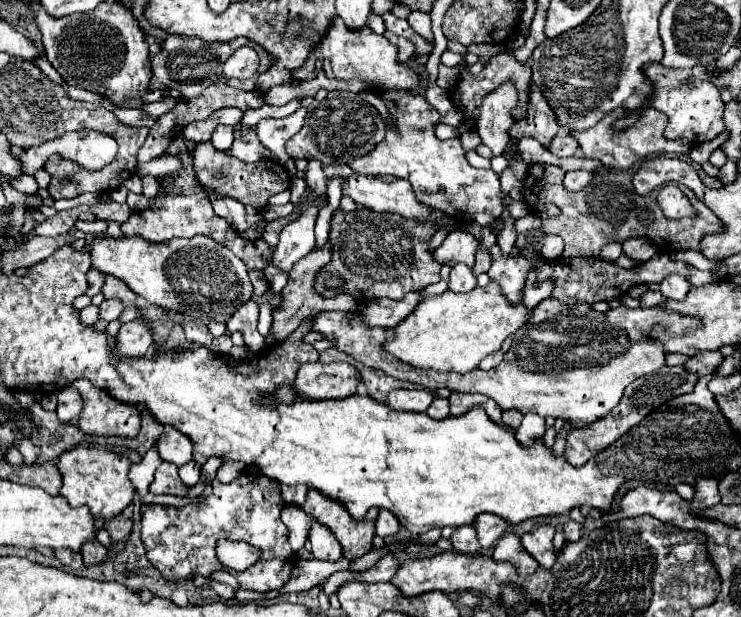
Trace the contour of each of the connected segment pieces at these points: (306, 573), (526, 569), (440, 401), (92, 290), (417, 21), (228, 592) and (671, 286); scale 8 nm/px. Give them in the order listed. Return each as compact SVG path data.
M345 558L337 560L337 562L329 562L329 560L301 560L295 564L295 570L291 572L289 582L279 590L281 594L287 592L301 592L301 590L309 590L313 586L319 586L325 582L325 578L329 578L333 572L337 570L347 570L349 562Z
M513 532L505 534L497 542L497 546L493 550L493 560L513 564L521 576L531 576L539 568L535 558L521 546L521 540Z
M435 398L433 404L427 408L427 414L435 420L443 420L449 416L449 400L445 398Z
M91 268L91 270L87 272L87 284L89 284L89 288L87 288L87 294L89 294L89 296L99 294L99 290L101 290L101 286L103 286L103 274L101 274L99 270Z
M411 12L407 16L407 22L411 24L411 28L415 32L419 32L423 38L427 38L429 42L433 42L433 32L431 32L431 18L425 12Z
M211 580L211 582L209 582L209 586L211 586L211 588L217 592L217 596L219 596L219 598L223 598L223 600L233 600L235 590L233 590L231 586L221 584L221 582L215 582L215 580Z
M671 274L661 282L661 294L667 300L683 300L689 288L691 288L689 282L681 274Z

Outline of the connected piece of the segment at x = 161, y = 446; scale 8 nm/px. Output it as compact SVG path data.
M169 430L169 432L161 434L161 438L157 442L157 452L159 452L161 460L173 462L175 466L183 466L183 464L191 462L191 458L193 458L193 442L183 432Z

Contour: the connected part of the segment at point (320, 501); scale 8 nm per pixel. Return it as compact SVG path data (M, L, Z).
M309 488L303 510L331 528L347 560L353 560L373 550L371 540L375 536L375 518L353 520L339 500L333 500L315 488Z

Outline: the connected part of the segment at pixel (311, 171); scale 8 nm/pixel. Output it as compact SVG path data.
M309 160L305 182L307 182L307 186L311 186L313 190L319 190L319 194L325 194L325 188L327 188L327 176L325 176L323 170L321 170L321 162Z

